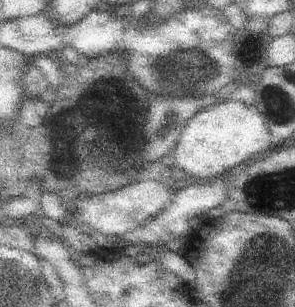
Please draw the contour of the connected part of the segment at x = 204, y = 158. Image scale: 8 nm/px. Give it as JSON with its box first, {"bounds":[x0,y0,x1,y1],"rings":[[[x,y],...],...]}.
{"bounds":[171,98,276,180],"rings":[[[227,98],[199,110],[184,125],[171,161],[187,173],[188,180],[203,177],[211,179],[225,175],[235,166],[242,168],[247,159],[271,152],[276,147],[268,119],[257,106]]]}

